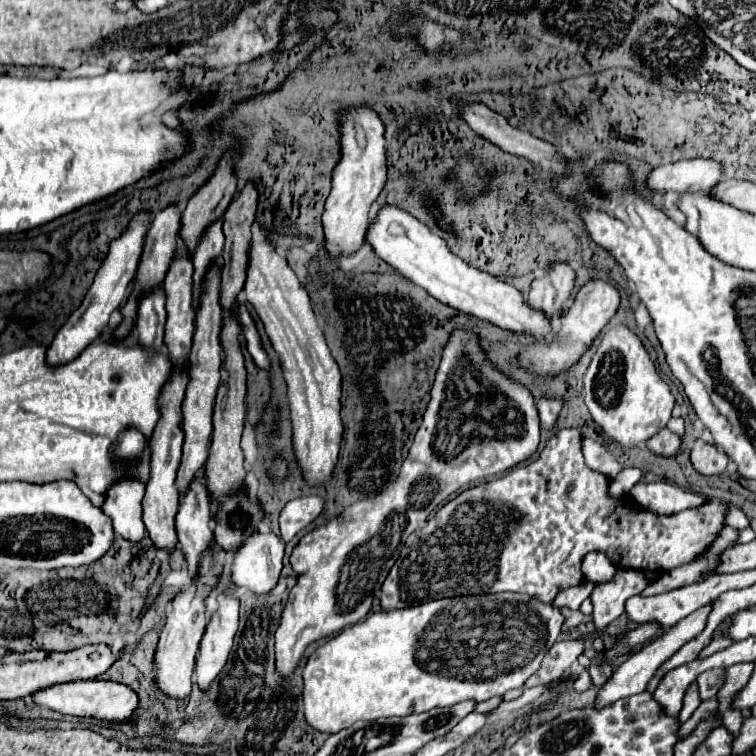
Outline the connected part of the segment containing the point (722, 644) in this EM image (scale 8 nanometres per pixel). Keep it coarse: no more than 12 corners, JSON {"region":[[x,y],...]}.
{"region":[[727,617],[714,631],[715,638],[697,655],[705,659],[713,653],[723,650],[733,643],[723,635],[731,623]]}

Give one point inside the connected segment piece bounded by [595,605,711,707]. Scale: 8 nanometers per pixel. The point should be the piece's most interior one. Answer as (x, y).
(631, 677)

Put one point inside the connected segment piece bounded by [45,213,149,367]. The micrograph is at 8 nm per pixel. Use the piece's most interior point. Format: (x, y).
(87, 322)

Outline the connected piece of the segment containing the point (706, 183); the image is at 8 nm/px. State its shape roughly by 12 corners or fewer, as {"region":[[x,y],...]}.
{"region":[[689,159],[655,167],[647,189],[709,191],[721,165]]}

